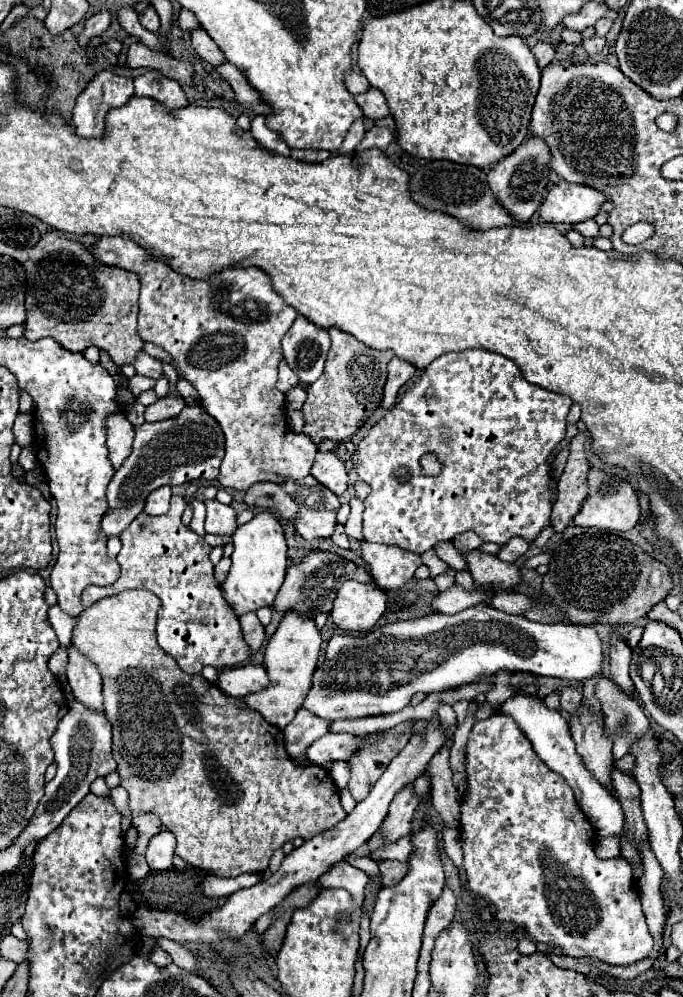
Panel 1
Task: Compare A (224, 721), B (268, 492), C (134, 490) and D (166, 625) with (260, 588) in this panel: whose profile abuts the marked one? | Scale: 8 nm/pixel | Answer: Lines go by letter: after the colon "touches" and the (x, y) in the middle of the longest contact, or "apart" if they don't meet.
A: apart
B: touches (282, 526)
C: apart
D: touches (227, 602)

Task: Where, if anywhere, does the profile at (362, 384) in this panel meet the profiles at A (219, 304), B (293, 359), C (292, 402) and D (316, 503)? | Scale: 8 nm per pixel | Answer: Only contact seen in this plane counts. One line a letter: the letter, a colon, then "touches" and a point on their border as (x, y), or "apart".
A: touches (309, 437)
B: touches (324, 361)
C: touches (305, 398)
D: apart

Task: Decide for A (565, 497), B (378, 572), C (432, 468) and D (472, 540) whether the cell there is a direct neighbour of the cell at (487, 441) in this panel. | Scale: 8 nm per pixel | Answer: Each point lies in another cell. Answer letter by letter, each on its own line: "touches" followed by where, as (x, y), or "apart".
A: touches (551, 514)
B: touches (393, 545)
C: touches (438, 460)
D: touches (470, 530)

